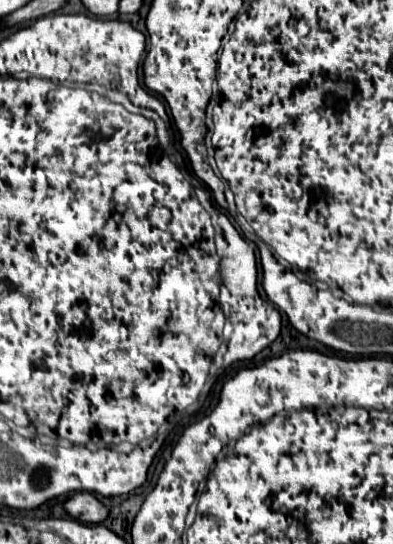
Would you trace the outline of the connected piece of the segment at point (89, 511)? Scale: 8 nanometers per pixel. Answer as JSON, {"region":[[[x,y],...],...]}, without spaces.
{"region":[[[74,493],[64,501],[66,513],[82,523],[102,523],[108,515],[108,509],[94,497],[86,493]]]}

